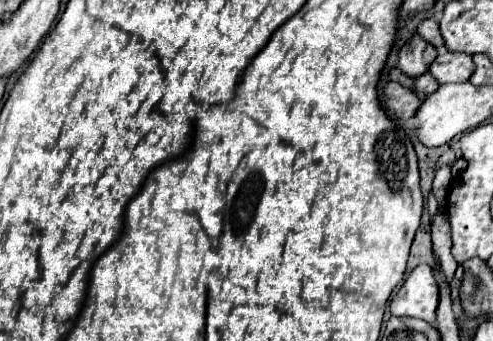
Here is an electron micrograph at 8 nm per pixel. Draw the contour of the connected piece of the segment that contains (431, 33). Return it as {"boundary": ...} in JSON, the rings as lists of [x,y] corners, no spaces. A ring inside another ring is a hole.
{"boundary":[[[423,19],[417,27],[417,33],[427,41],[427,43],[433,43],[435,47],[443,45],[443,39],[441,39],[441,33],[439,33],[439,25],[433,21],[433,19]]]}

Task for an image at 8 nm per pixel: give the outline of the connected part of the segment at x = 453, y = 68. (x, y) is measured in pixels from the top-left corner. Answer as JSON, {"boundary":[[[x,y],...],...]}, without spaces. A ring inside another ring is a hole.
{"boundary":[[[445,53],[439,55],[433,65],[429,67],[429,73],[443,85],[443,83],[463,83],[469,79],[473,71],[473,61],[469,55],[457,55],[457,53]]]}

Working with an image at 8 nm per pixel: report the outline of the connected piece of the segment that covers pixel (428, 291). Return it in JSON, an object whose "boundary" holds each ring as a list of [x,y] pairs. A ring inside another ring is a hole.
{"boundary":[[[419,265],[411,271],[389,309],[397,317],[417,317],[427,323],[435,323],[435,311],[439,303],[439,287],[429,265]]]}

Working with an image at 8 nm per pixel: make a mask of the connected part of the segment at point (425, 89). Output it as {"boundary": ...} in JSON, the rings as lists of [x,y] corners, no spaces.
{"boundary":[[[423,73],[423,75],[415,77],[415,89],[421,91],[421,93],[425,93],[425,95],[433,93],[437,87],[439,87],[439,83],[429,73]]]}

